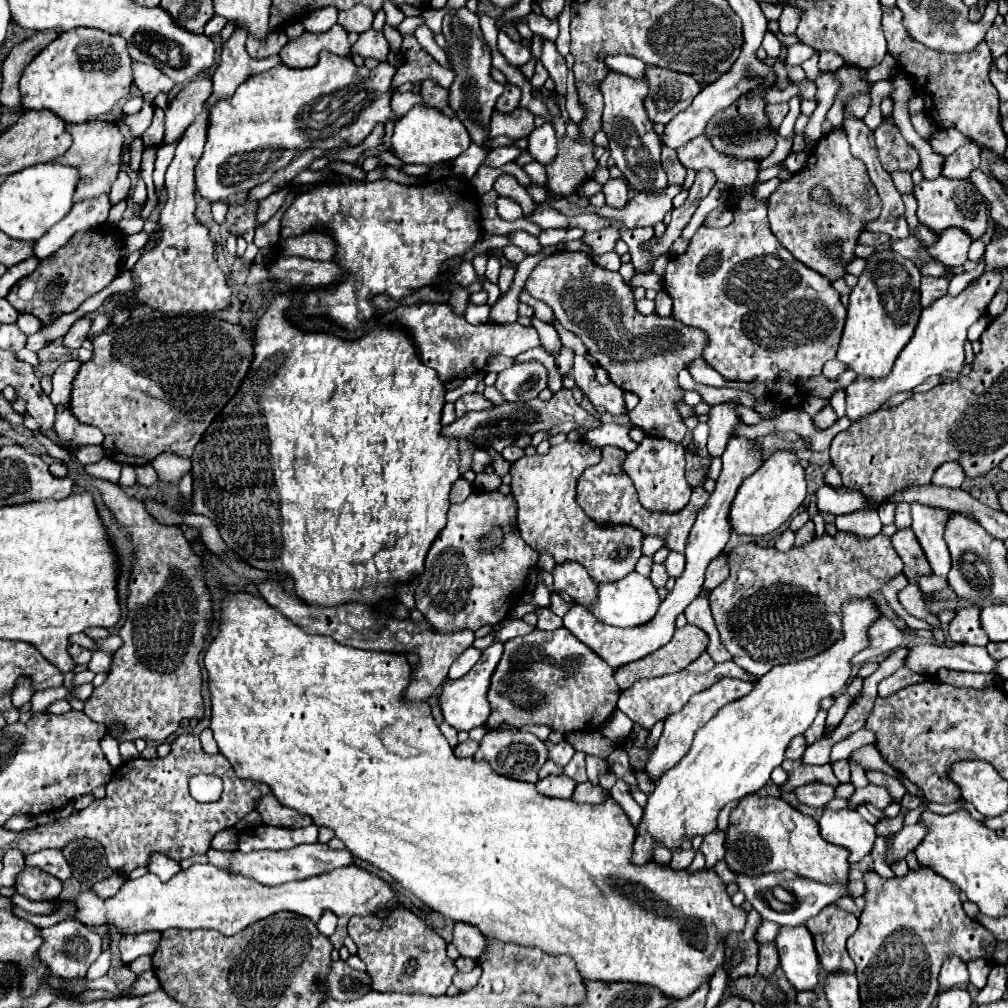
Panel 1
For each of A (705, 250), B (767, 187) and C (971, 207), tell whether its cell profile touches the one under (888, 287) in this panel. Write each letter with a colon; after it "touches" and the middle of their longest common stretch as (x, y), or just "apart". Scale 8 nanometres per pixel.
A: touches (843, 325)
B: apart
C: apart

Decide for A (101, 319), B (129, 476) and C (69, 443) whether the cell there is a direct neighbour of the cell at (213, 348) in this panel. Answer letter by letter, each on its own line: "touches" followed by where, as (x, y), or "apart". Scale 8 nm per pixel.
A: touches (103, 331)
B: touches (129, 464)
C: touches (87, 424)

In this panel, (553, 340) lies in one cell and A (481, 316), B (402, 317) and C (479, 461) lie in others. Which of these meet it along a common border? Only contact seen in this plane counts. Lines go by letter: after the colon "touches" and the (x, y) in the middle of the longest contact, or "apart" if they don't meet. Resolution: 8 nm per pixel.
A: apart
B: touches (537, 333)
C: apart

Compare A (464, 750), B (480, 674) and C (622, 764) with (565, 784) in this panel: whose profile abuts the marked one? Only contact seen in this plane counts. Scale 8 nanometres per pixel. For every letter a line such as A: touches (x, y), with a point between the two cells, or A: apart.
A: apart
B: apart
C: apart

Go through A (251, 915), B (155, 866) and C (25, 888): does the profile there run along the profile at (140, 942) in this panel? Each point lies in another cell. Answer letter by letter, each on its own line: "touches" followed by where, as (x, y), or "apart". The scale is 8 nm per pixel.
A: touches (141, 932)
B: apart
C: apart

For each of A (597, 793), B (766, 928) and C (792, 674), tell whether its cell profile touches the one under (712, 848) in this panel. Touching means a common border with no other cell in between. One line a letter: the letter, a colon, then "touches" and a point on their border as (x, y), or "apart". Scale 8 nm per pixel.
A: apart
B: apart
C: touches (710, 833)

